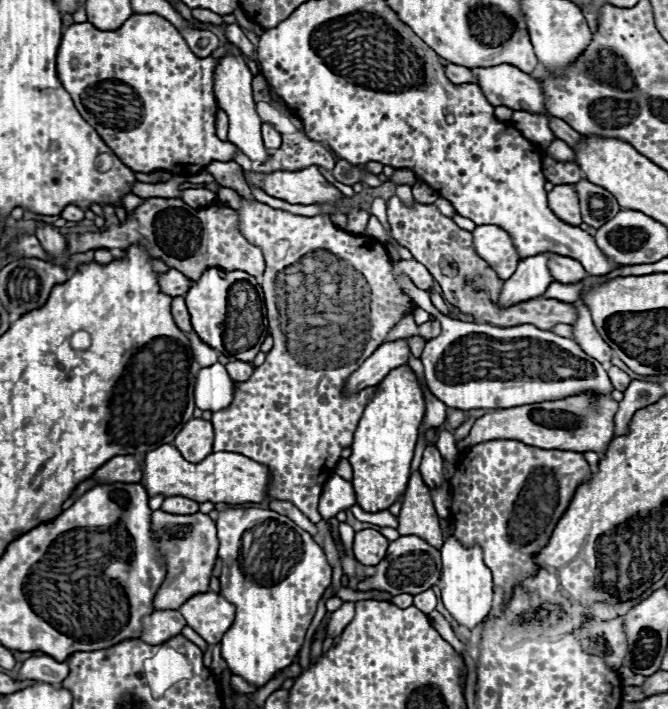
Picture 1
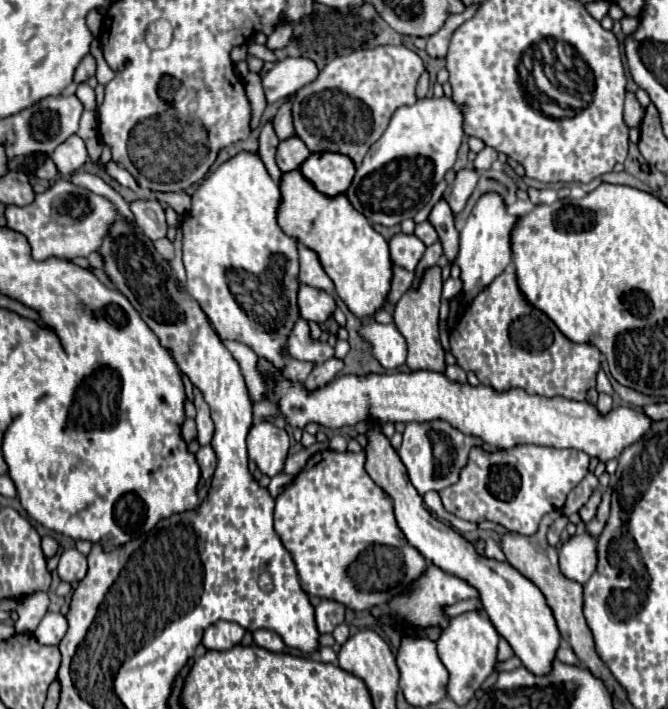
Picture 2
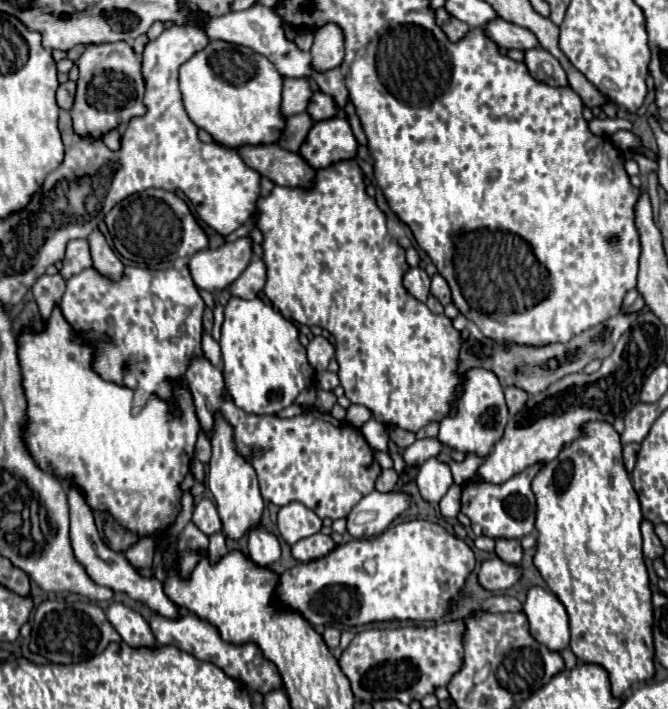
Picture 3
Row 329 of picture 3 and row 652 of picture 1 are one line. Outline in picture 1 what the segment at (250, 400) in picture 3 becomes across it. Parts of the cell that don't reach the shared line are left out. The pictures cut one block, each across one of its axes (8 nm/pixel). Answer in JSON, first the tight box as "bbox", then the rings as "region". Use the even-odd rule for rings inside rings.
{"bbox":[216,508,332,686],"region":[[[224,508],[218,512],[216,528],[222,560],[220,594],[236,606],[236,618],[222,636],[222,656],[234,674],[264,686],[298,654],[316,604],[332,582],[332,568],[312,536],[274,510]]]}

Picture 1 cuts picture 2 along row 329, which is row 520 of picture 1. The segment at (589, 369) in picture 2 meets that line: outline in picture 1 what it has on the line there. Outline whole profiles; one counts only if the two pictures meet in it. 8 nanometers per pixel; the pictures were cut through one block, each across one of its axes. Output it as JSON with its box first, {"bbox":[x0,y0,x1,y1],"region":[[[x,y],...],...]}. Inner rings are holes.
{"bbox":[449,440,590,602],"region":[[[488,440],[480,442],[464,453],[462,462],[456,466],[449,484],[452,488],[450,514],[454,522],[454,536],[470,546],[478,544],[484,552],[484,564],[494,574],[494,586],[500,590],[502,602],[512,596],[512,588],[518,578],[528,578],[538,572],[538,566],[532,562],[534,554],[548,542],[556,522],[566,512],[572,494],[576,492],[582,480],[590,480],[590,468],[582,452],[570,450],[542,450],[518,440]]]}

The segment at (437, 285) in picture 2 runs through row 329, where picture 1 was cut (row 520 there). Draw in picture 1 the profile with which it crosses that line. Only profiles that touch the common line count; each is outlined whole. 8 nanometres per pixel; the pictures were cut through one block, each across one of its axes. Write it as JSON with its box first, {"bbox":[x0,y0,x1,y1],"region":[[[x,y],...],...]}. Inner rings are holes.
{"bbox":[398,470,444,548],"region":[[[418,470],[412,472],[408,488],[404,492],[402,510],[398,514],[398,532],[420,536],[434,548],[440,548],[444,542],[438,516],[432,504],[430,488],[422,482],[422,476]]]}

